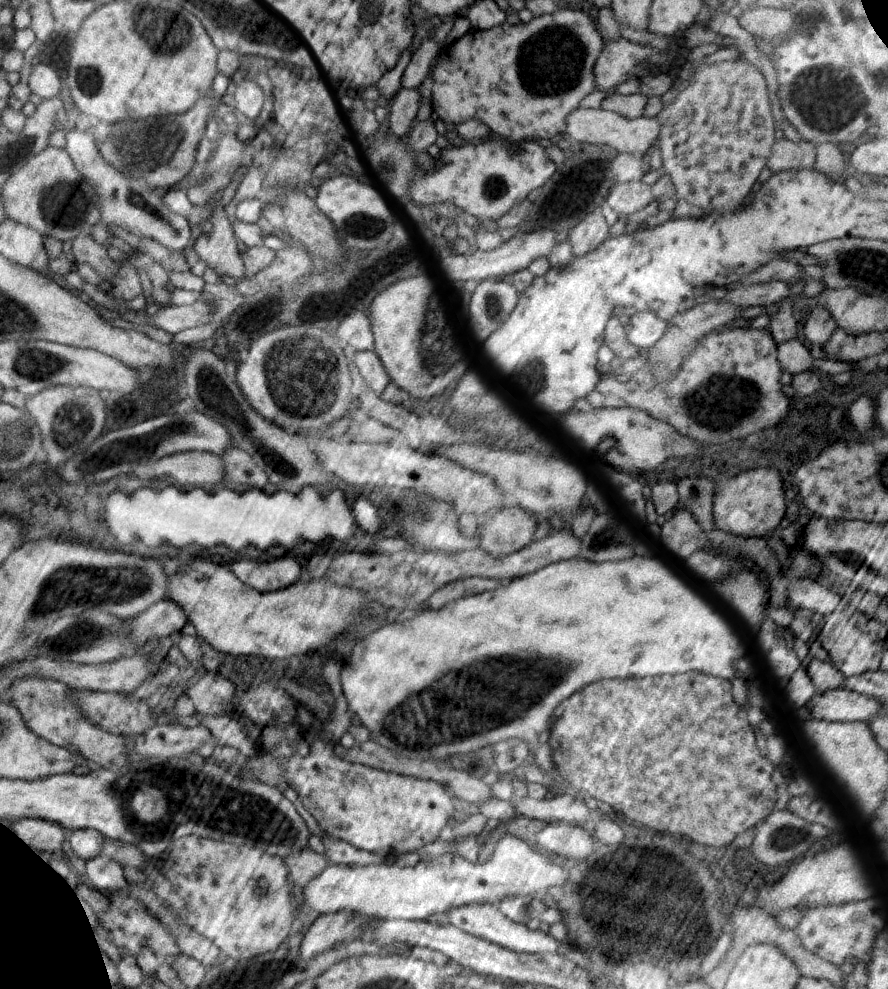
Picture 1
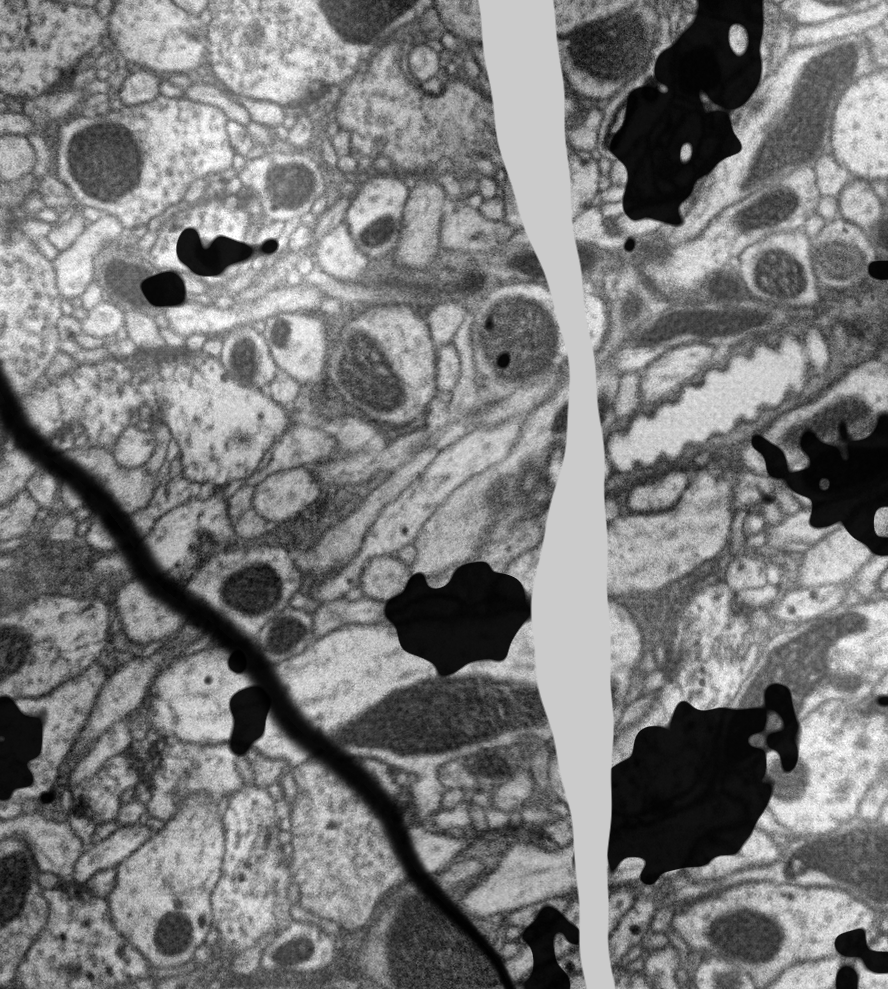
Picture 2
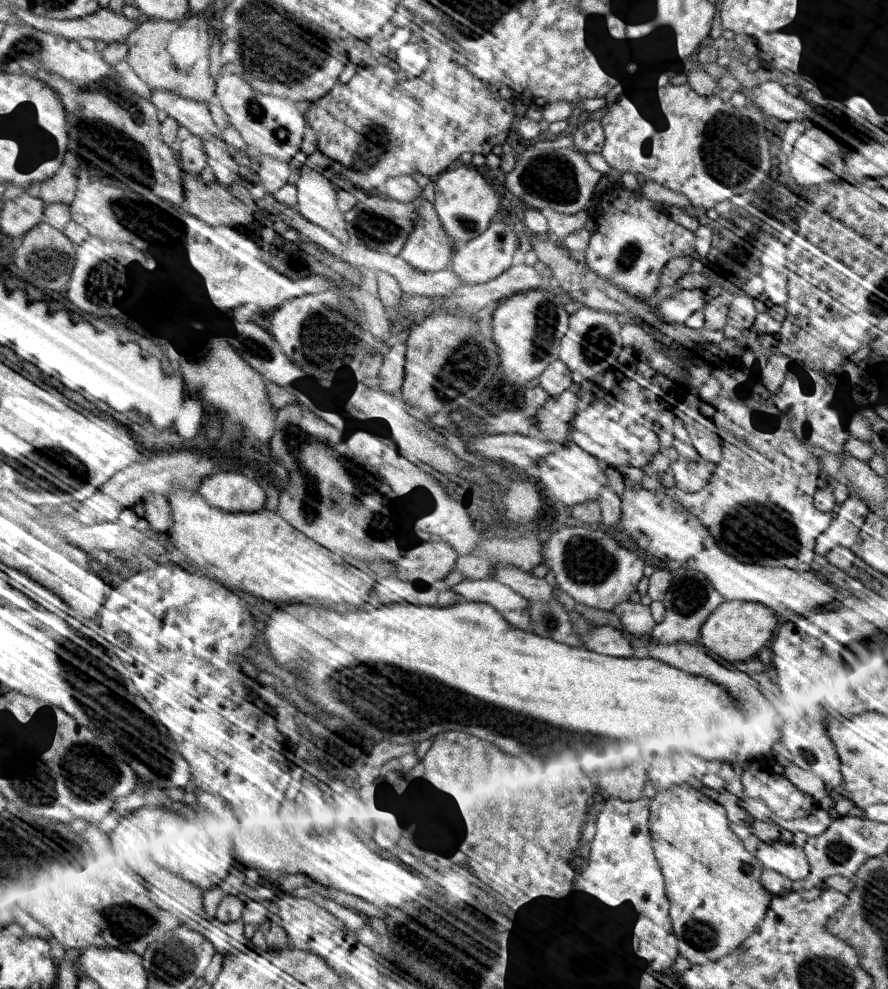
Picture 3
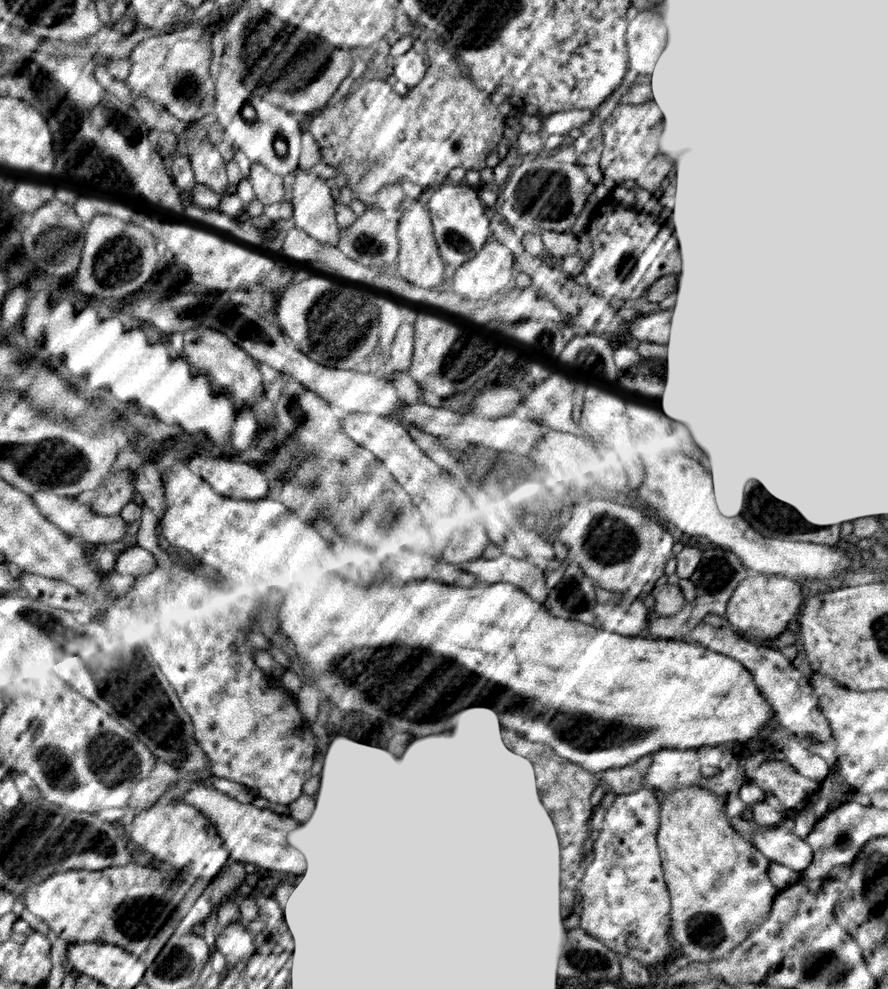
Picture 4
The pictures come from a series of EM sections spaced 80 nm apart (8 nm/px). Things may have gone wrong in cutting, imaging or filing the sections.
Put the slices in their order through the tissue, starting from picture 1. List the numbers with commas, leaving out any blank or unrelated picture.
1, 2, 4, 3

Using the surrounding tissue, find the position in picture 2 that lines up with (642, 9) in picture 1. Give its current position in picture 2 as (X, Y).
(0, 157)

